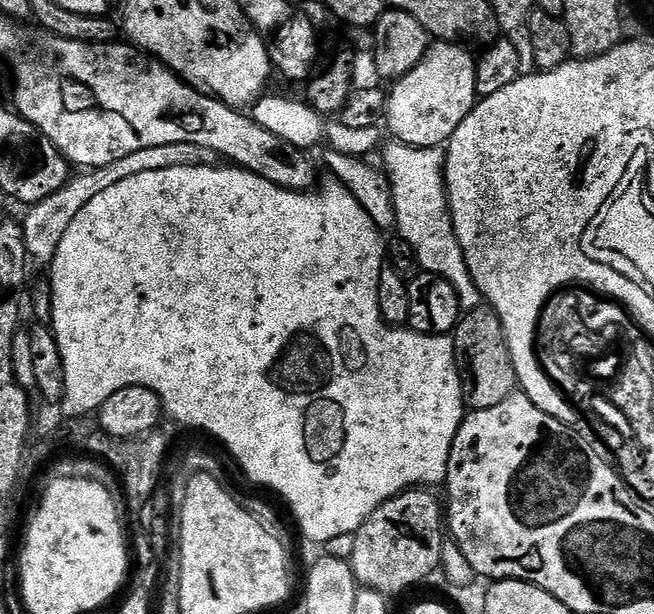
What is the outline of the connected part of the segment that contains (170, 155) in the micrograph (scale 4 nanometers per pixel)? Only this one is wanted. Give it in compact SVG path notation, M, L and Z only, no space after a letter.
M167 143L166 146L156 146L156 148L146 148L128 154L112 164L80 172L77 177L71 177L64 184L61 190L56 190L50 197L44 198L42 202L31 205L27 209L26 218L23 217L23 238L26 241L26 250L29 259L36 265L51 265L53 258L57 254L58 246L61 245L62 238L70 228L70 222L78 216L78 211L86 206L92 198L108 190L117 182L122 182L125 178L134 177L136 174L145 173L146 170L169 169L171 166L210 166L219 167L223 163L224 157L218 150L213 150L206 146L196 146L190 143Z

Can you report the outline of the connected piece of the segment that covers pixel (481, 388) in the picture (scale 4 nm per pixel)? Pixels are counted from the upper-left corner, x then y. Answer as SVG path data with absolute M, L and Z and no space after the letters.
M481 306L465 311L460 323L454 329L456 342L456 369L460 372L460 385L464 391L467 407L472 410L490 410L490 406L498 406L498 402L506 402L512 393L517 391L518 381L514 362L510 358L510 346L506 342L504 327L500 316L490 306Z

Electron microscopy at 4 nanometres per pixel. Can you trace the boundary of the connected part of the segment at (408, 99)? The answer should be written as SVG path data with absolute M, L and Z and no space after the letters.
M436 42L429 47L422 62L401 80L395 81L387 93L386 125L395 139L415 148L438 148L447 145L449 138L478 103L476 95L476 56L456 42Z

